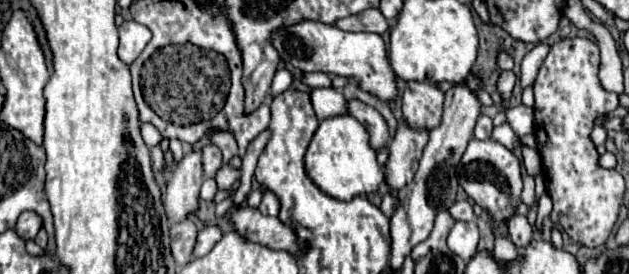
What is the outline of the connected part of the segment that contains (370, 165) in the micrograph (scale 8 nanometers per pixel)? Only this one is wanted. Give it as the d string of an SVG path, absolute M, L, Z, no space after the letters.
M352 115L328 117L318 125L304 155L304 169L322 193L340 201L368 195L384 181L384 169L376 161L376 151L368 145L368 133Z

